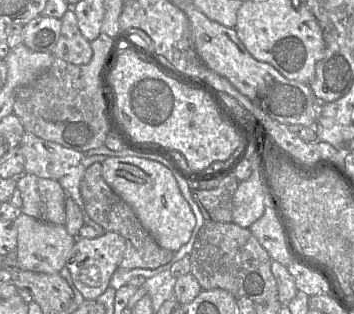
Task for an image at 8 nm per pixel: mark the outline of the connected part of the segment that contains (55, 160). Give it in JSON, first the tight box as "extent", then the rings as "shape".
{"extent":[19,132,83,180],"shape":[[[26,132],[19,148],[25,159],[24,173],[59,180],[80,164],[83,153]]]}

